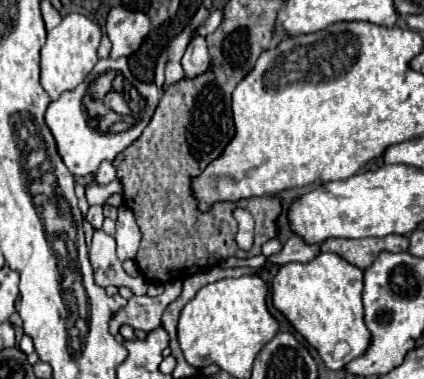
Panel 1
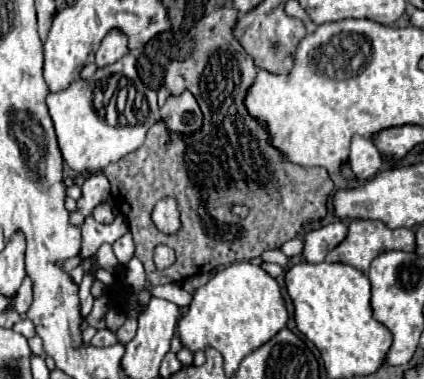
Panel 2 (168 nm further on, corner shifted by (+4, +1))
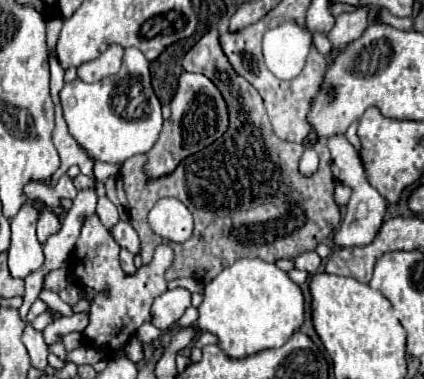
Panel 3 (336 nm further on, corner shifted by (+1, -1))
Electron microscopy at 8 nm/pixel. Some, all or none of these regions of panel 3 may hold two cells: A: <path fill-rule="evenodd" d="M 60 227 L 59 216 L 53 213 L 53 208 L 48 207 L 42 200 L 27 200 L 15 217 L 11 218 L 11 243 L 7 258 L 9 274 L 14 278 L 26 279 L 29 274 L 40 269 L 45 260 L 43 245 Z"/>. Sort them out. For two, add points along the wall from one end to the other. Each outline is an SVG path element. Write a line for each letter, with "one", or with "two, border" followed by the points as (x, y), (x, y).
A: two, border (52, 211), (44, 210), (36, 222), (36, 237), (42, 245)

